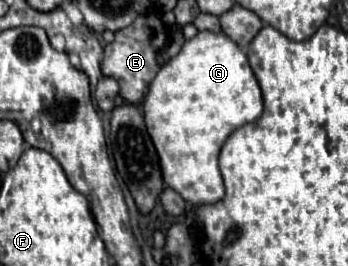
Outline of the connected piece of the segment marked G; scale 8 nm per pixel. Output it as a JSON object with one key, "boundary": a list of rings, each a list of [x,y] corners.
{"boundary":[[[200,31],[194,39],[186,41],[180,53],[160,67],[144,99],[146,129],[150,131],[150,137],[160,157],[164,183],[176,193],[180,193],[182,199],[194,207],[224,199],[224,183],[218,169],[220,147],[232,131],[256,121],[262,111],[264,105],[260,85],[248,65],[246,53],[236,43],[230,43],[224,33],[212,31]]]}

